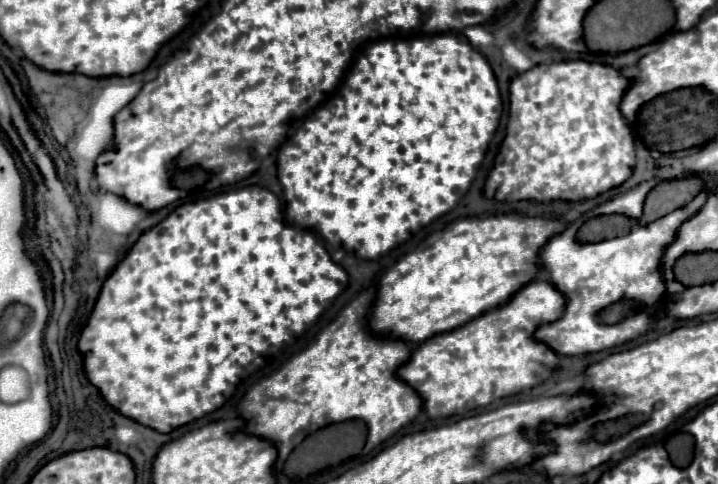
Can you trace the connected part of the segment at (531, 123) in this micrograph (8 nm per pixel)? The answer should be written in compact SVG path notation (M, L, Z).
M583 60L541 64L513 78L509 86L507 134L501 142L499 154L495 156L493 170L485 180L485 196L503 202L581 202L621 186L631 176L635 166L633 134L619 112L625 88L627 80L621 78L615 68Z

